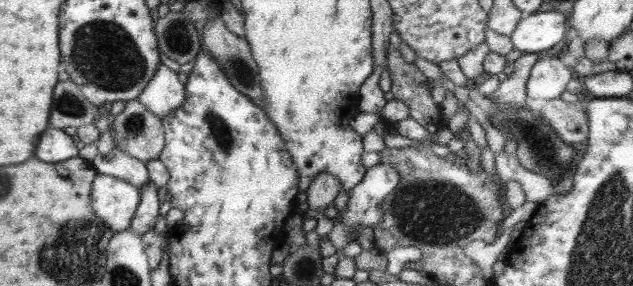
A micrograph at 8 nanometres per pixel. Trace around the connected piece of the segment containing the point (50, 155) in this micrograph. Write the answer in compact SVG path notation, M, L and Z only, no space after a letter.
M49 127L43 135L41 141L35 149L35 157L45 163L57 163L67 161L78 156L78 150L72 137L62 129Z

